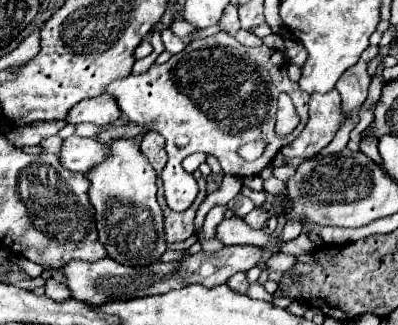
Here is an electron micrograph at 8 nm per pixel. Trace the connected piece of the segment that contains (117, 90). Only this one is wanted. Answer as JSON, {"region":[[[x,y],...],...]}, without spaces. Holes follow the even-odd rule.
{"region":[[[220,32],[216,36],[190,42],[180,54],[174,54],[164,64],[152,64],[144,74],[130,74],[122,80],[114,80],[104,92],[118,102],[118,108],[130,118],[130,122],[138,126],[148,124],[166,138],[168,162],[162,170],[164,198],[170,210],[184,212],[199,191],[193,175],[181,166],[182,160],[190,156],[190,152],[212,154],[220,162],[224,174],[244,178],[250,174],[260,174],[260,170],[272,162],[276,152],[290,144],[306,126],[310,96],[288,78],[286,70],[288,60],[282,52],[270,50],[264,44],[258,48],[246,48],[230,34]],[[280,92],[286,92],[292,98],[300,116],[296,130],[284,138],[274,132],[276,102]],[[258,138],[270,142],[264,154],[254,162],[240,158],[238,148]]]}

